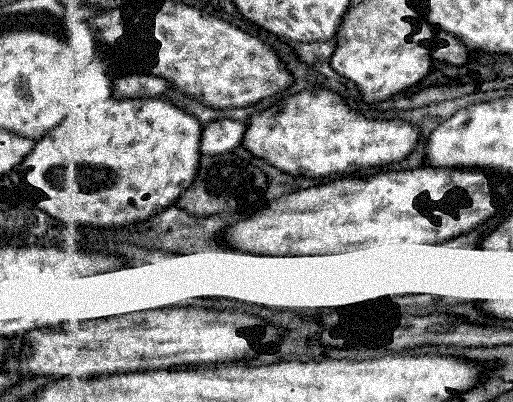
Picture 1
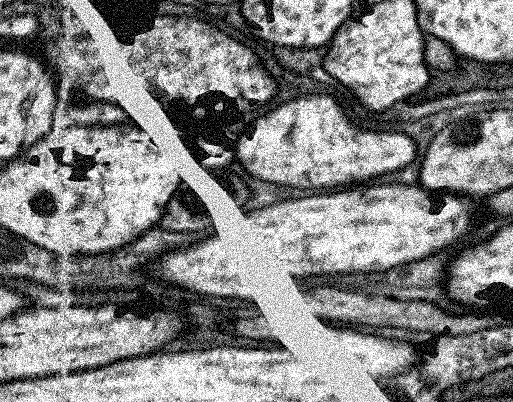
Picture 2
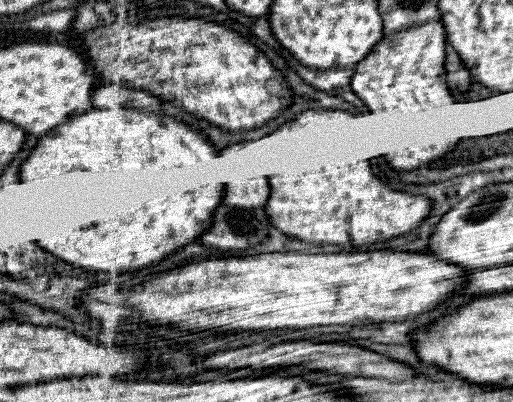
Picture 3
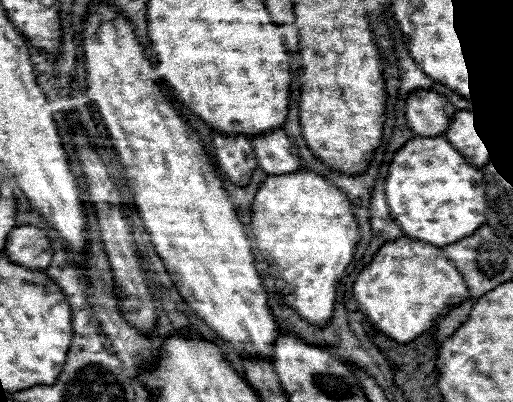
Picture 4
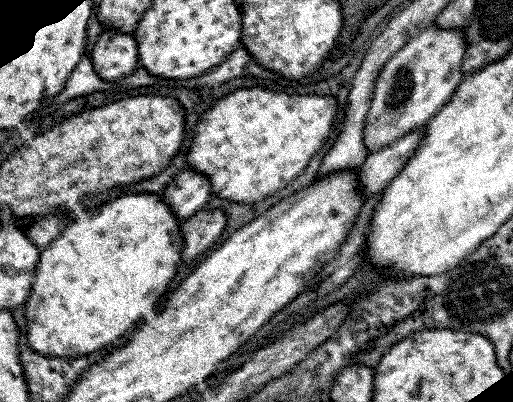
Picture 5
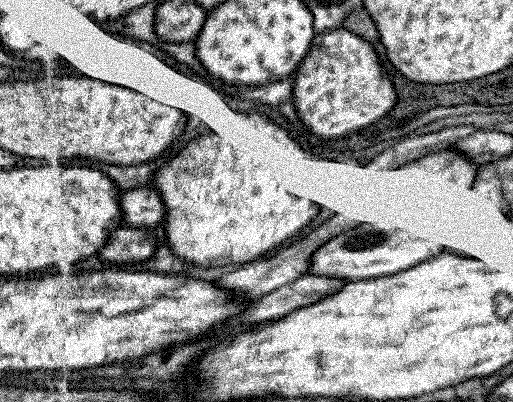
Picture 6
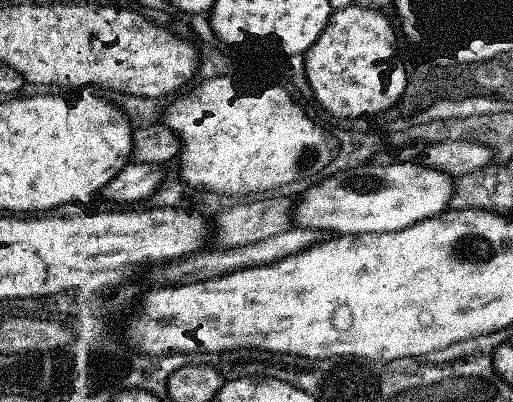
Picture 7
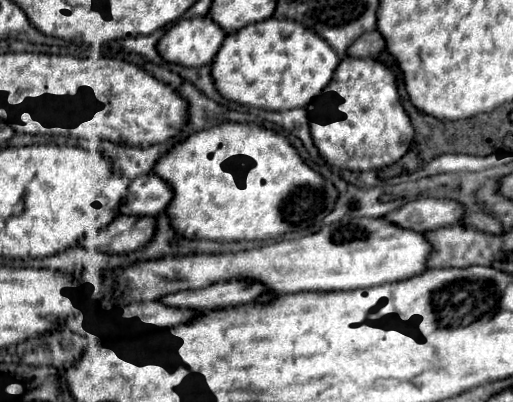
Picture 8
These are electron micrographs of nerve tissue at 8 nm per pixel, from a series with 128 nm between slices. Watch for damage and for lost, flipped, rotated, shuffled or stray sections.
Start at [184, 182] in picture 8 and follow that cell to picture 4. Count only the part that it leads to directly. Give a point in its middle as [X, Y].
[303, 226]

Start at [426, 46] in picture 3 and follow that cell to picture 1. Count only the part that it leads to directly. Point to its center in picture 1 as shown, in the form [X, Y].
[382, 46]

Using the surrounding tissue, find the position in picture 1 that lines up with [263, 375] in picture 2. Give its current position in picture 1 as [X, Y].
[279, 395]

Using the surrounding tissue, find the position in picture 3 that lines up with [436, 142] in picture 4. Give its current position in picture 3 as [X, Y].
[276, 3]

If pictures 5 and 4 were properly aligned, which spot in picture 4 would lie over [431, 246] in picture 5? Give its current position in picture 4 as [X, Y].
[149, 359]

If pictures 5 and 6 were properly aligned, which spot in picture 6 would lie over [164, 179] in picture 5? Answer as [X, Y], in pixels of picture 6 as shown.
[144, 176]

